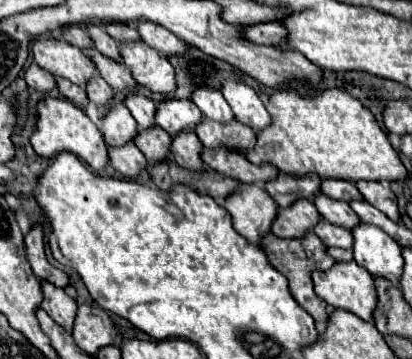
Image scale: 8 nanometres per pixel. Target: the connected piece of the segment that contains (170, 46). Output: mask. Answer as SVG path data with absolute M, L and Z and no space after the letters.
M139 18L137 24L139 24L137 32L139 32L141 40L147 42L157 52L169 56L169 54L183 54L187 50L187 46L173 32L169 32L167 28L163 28L159 24L153 24L145 18Z

